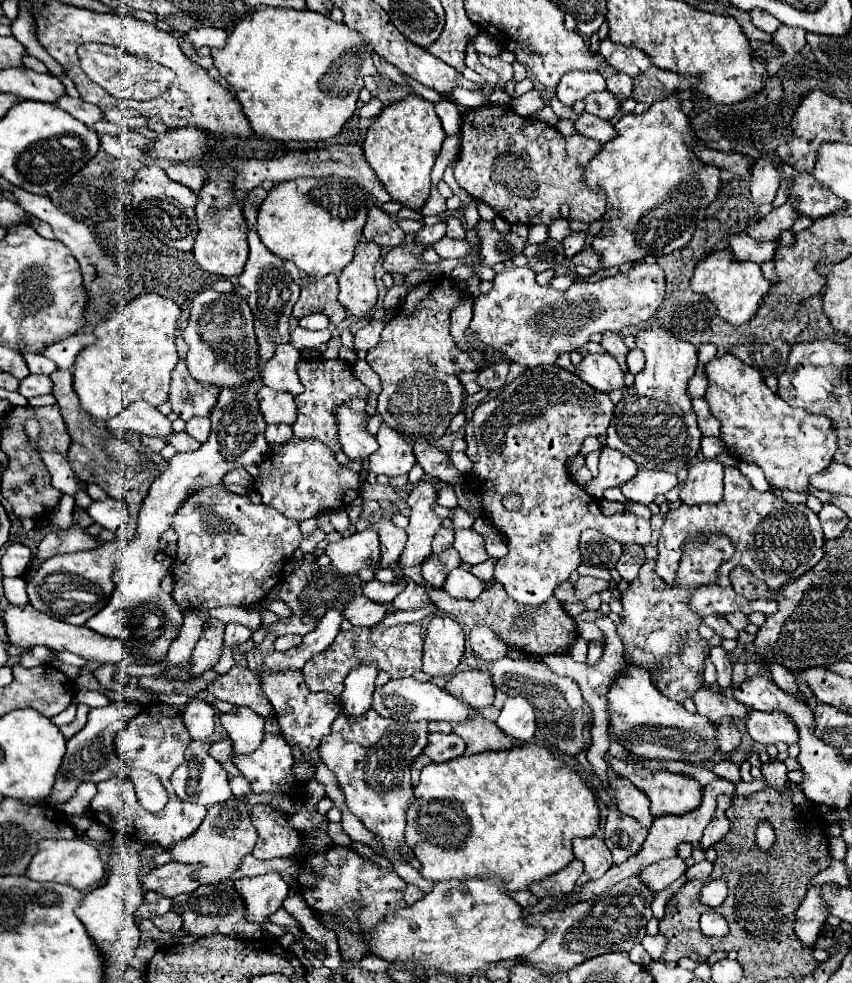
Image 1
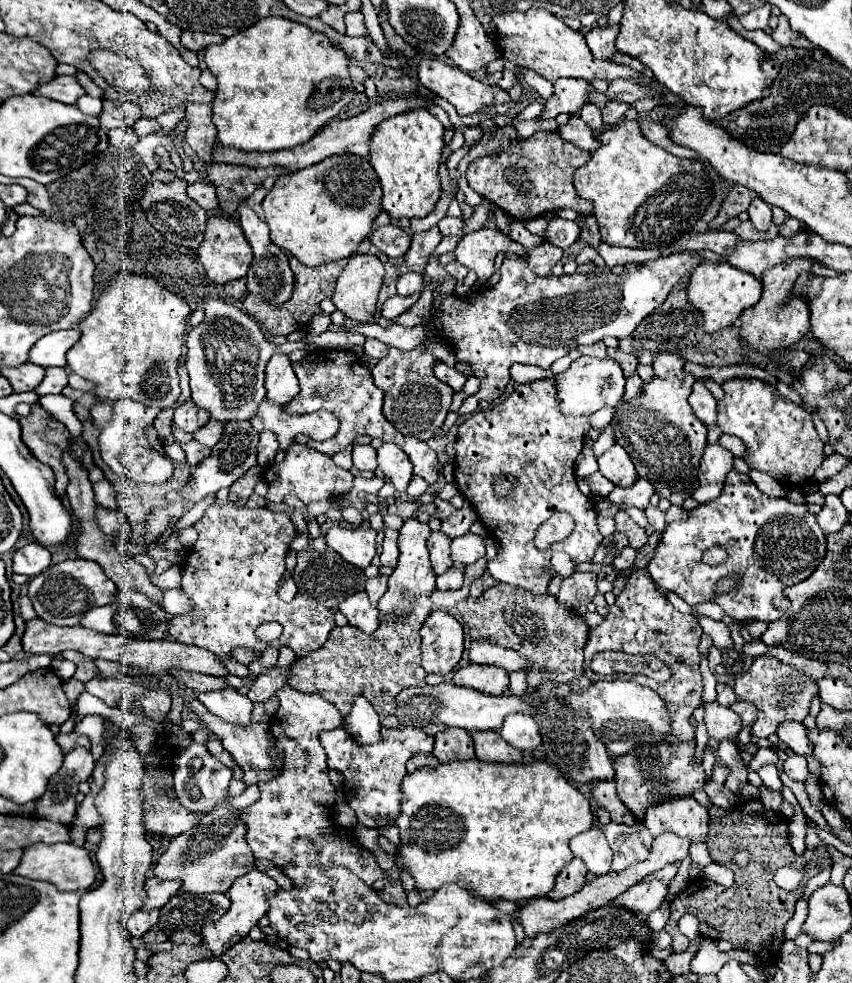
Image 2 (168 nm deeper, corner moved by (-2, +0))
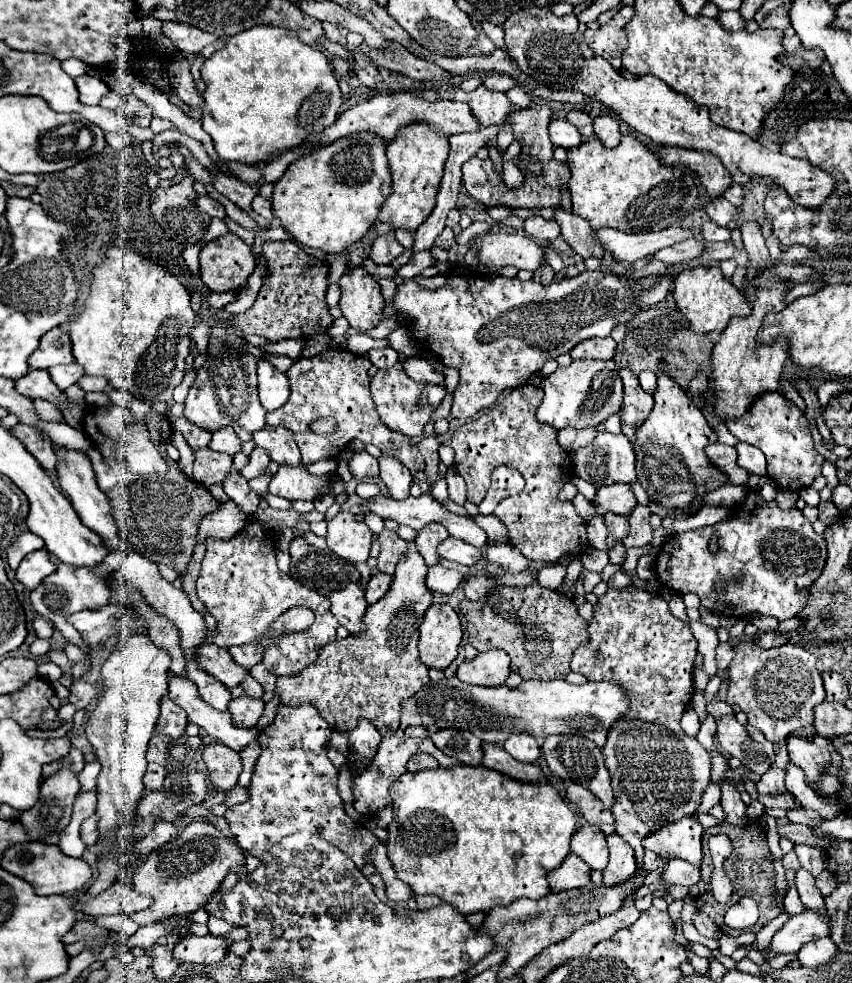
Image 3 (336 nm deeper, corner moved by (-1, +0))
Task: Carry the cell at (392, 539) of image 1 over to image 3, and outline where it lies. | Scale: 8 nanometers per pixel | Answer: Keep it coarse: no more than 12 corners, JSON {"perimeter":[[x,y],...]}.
{"perimeter":[[396,531],[378,535],[378,569],[394,575],[406,553],[406,541]]}

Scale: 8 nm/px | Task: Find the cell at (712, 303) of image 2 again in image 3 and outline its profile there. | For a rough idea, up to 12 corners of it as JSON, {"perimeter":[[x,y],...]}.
{"perimeter":[[720,267],[674,279],[676,307],[696,333],[724,331],[752,303]]}

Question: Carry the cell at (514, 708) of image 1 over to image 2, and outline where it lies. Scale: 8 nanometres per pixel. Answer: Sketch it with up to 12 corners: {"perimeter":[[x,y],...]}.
{"perimeter":[[509,715],[501,737],[521,751],[541,745],[533,717]]}

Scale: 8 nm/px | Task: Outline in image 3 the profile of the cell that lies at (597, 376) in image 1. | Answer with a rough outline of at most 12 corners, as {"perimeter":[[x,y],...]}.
{"perimeter":[[578,359],[542,383],[538,421],[598,427],[622,405],[618,365]]}

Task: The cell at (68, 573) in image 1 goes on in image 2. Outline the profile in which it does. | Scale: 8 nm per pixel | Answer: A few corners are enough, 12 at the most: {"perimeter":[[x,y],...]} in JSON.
{"perimeter":[[67,559],[29,581],[43,621],[67,627],[119,589],[95,561]]}

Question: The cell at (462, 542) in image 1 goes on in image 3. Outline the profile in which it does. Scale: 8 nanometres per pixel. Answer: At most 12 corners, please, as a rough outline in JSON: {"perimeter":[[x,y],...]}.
{"perimeter":[[448,537],[438,547],[442,559],[468,567],[480,559],[480,549]]}

